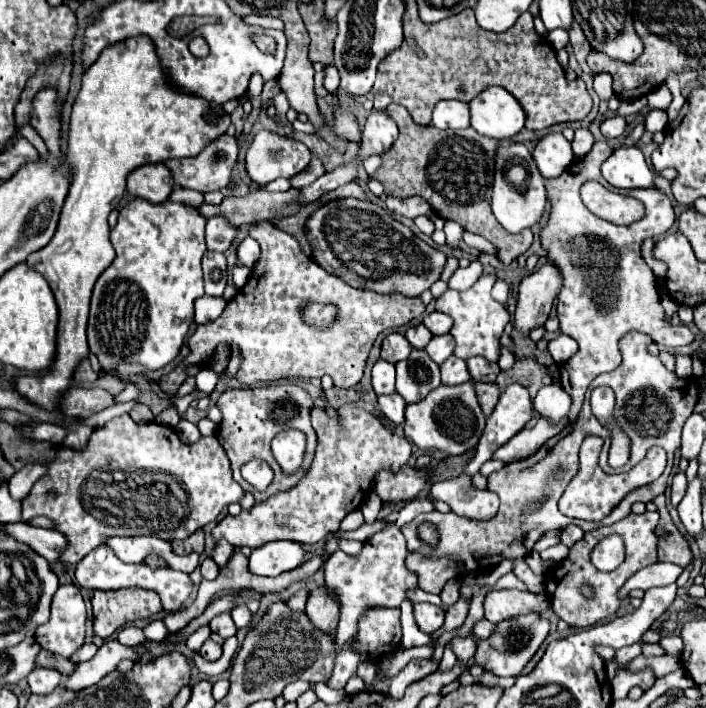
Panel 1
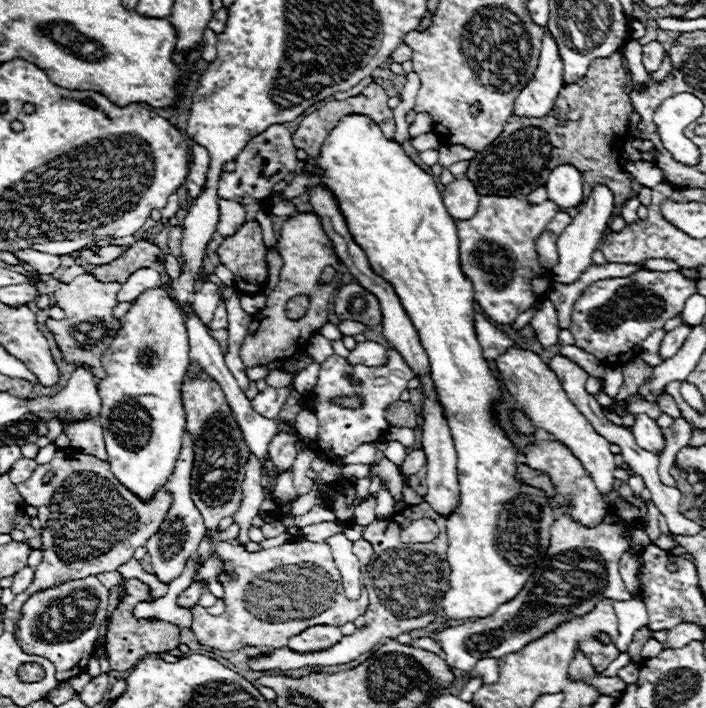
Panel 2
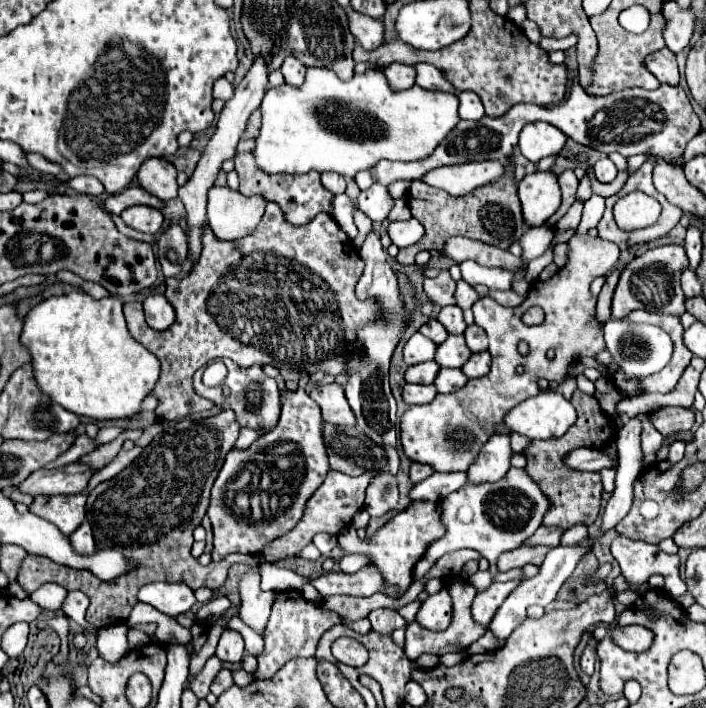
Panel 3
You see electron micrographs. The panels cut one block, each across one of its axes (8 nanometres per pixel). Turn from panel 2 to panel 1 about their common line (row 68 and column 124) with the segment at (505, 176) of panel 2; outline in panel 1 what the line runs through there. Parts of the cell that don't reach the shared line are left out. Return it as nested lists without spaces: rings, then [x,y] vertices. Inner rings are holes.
[[[122,588],[116,592],[92,592],[94,632],[108,638],[128,622],[154,618],[164,608],[156,592],[146,588]]]

